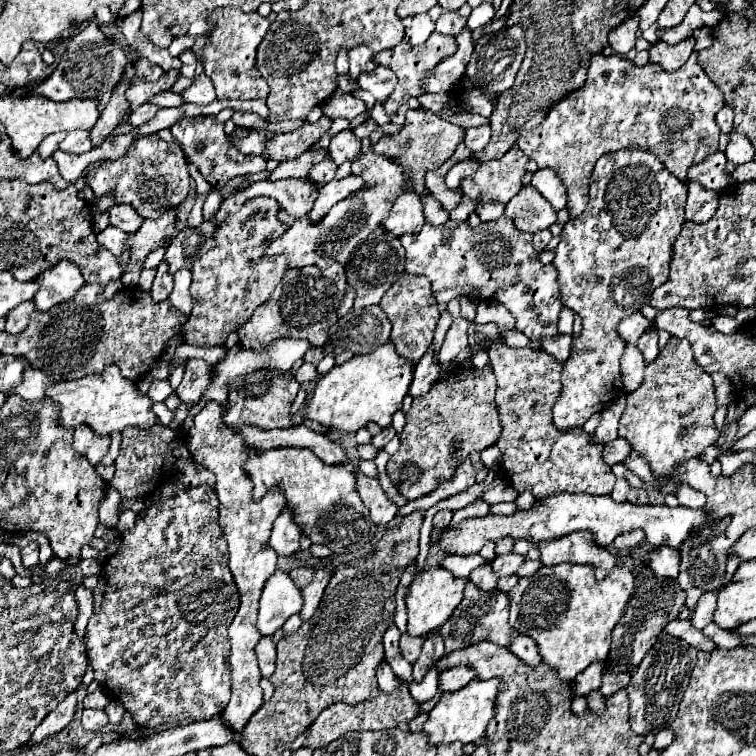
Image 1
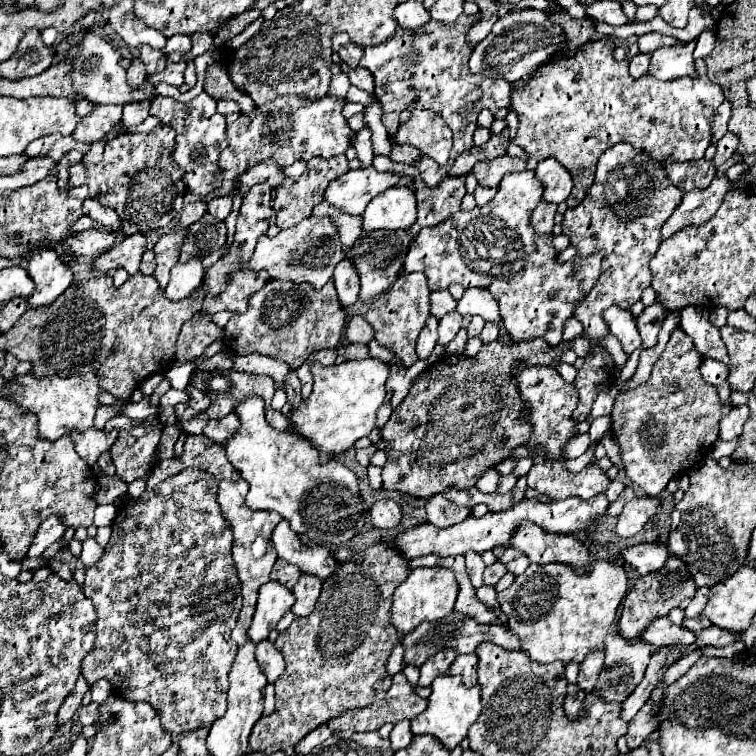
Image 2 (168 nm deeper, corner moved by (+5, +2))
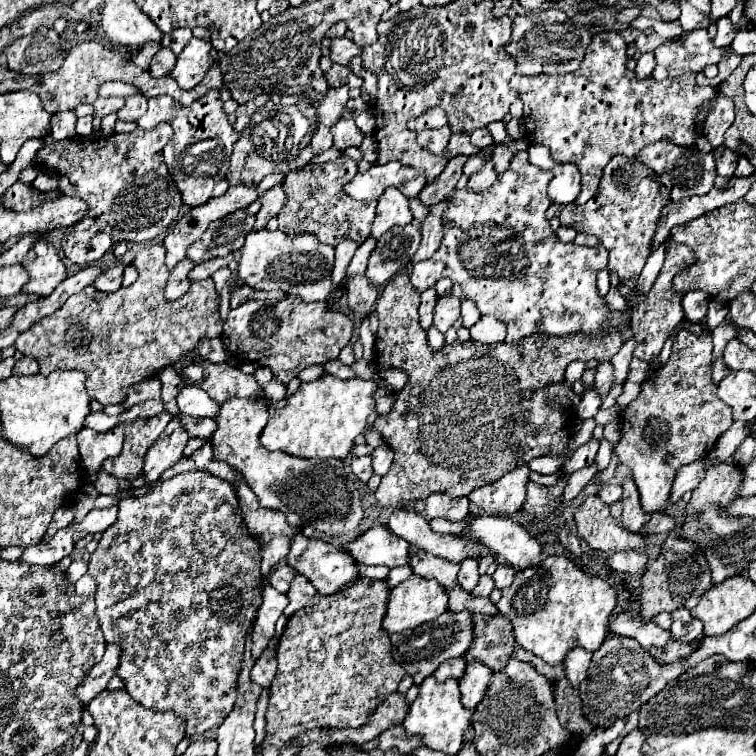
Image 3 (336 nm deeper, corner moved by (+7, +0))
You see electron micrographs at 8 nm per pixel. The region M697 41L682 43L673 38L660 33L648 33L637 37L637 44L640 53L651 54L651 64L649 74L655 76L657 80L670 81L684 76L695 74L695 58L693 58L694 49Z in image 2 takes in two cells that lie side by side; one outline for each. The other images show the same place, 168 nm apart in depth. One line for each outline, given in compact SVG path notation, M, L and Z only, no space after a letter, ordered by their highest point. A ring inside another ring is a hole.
M654 32L637 37L637 44L640 48L640 53L651 55L657 48L674 46L674 44L678 42L679 40L677 40L677 38Z
M697 41L678 42L674 46L657 48L652 52L649 74L657 80L670 81L695 74L694 49Z

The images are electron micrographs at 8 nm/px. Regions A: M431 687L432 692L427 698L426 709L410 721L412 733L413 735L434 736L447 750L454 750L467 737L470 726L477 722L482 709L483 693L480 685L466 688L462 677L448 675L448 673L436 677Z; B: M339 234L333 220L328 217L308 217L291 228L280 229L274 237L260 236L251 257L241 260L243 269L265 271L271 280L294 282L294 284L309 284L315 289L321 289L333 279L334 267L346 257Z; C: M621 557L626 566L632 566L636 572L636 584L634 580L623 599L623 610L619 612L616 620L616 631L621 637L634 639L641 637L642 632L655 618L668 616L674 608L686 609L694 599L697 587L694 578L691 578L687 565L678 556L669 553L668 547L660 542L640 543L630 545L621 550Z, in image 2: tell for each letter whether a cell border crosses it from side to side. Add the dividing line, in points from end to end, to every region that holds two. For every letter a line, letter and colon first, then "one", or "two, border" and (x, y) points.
A: one
B: one
C: two, border (669, 553), (664, 564), (659, 569), (638, 577)

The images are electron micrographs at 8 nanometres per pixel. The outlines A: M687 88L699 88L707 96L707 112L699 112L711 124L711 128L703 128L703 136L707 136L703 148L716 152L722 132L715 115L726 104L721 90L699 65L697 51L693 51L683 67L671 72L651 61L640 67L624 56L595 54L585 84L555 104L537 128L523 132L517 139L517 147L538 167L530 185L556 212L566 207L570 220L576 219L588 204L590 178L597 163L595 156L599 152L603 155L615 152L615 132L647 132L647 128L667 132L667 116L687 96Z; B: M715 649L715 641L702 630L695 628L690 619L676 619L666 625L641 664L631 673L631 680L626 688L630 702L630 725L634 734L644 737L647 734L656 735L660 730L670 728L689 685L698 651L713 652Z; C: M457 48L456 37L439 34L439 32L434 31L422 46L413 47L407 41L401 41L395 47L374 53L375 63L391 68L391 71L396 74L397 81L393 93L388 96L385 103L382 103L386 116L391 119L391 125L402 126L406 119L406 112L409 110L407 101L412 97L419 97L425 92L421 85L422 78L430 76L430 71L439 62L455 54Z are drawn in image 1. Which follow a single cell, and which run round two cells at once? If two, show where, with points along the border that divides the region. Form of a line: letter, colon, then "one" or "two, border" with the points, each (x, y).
A: two, border (538, 169), (548, 167), (556, 174), (567, 194), (566, 206)
B: two, border (664, 632), (682, 639), (686, 643), (690, 643), (698, 650)
C: one

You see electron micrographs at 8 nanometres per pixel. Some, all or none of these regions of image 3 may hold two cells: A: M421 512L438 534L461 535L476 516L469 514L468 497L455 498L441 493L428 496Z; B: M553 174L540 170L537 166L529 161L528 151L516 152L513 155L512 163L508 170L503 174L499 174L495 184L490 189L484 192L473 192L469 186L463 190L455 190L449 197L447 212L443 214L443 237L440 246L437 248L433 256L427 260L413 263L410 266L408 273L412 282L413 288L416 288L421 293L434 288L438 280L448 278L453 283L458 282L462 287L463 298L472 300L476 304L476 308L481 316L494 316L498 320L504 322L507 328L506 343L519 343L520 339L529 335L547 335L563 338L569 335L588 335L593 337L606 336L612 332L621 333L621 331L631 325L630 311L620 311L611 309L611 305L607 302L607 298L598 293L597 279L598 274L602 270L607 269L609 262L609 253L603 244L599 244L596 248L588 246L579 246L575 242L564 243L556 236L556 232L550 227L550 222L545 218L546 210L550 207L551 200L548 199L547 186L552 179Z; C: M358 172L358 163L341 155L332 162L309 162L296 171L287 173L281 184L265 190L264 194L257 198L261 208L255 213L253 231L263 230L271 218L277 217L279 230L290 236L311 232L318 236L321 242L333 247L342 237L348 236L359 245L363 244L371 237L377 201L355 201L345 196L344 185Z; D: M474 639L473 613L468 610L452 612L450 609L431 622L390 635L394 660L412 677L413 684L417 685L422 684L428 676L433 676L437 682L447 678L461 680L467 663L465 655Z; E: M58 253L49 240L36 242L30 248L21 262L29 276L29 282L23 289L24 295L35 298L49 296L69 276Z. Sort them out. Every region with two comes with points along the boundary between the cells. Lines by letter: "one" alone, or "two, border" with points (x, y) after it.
A: two, border (469, 515), (456, 521), (444, 518), (435, 518), (429, 521)
B: one
C: two, border (280, 184), (286, 199), (277, 216)
D: two, border (464, 657), (459, 656), (446, 659), (432, 673), (433, 675)
E: one

